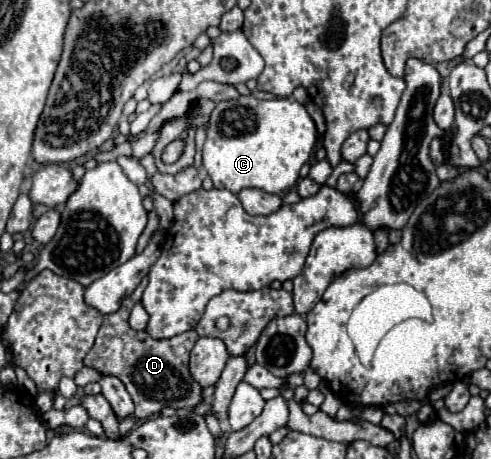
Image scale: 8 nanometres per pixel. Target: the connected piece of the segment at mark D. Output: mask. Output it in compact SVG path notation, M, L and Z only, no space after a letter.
M144 286L136 288L118 308L114 314L106 314L104 322L98 330L96 342L92 350L86 354L84 364L90 368L96 368L100 374L116 376L124 382L128 394L134 400L136 406L136 418L146 420L152 414L158 414L162 408L194 408L202 404L202 386L192 378L188 370L188 358L190 350L198 340L196 330L182 332L168 340L154 340L146 332L138 332L130 328L128 316L132 306L142 298Z

